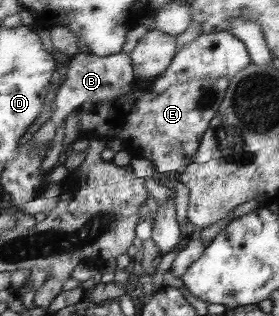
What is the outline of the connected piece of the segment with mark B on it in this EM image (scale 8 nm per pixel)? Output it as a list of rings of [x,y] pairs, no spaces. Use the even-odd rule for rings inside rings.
[[[80,52],[71,58],[69,79],[62,84],[62,88],[56,93],[56,99],[52,103],[54,113],[32,136],[30,146],[42,146],[44,154],[52,148],[52,141],[55,138],[56,128],[65,122],[66,116],[70,112],[77,110],[84,102],[91,102],[98,105],[105,100],[113,100],[116,91],[128,89],[136,83],[134,77],[134,67],[130,54],[116,54],[108,57],[95,56],[94,54]]]

